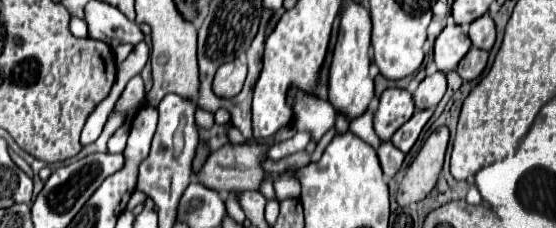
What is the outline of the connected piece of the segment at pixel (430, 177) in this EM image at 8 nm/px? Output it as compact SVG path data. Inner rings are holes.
M441 126L437 128L419 150L417 158L407 168L407 174L403 176L397 192L399 206L409 206L413 202L421 202L437 182L437 176L443 168L445 152L449 146L449 128Z

